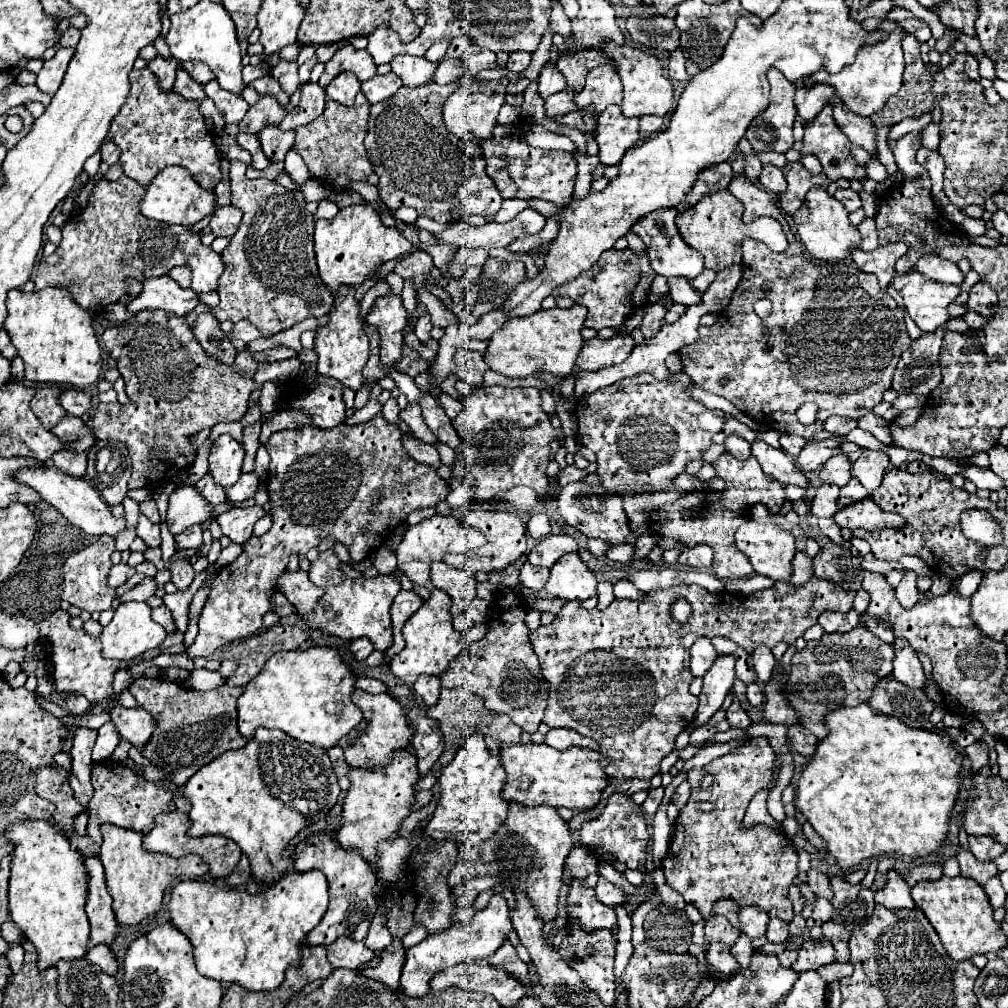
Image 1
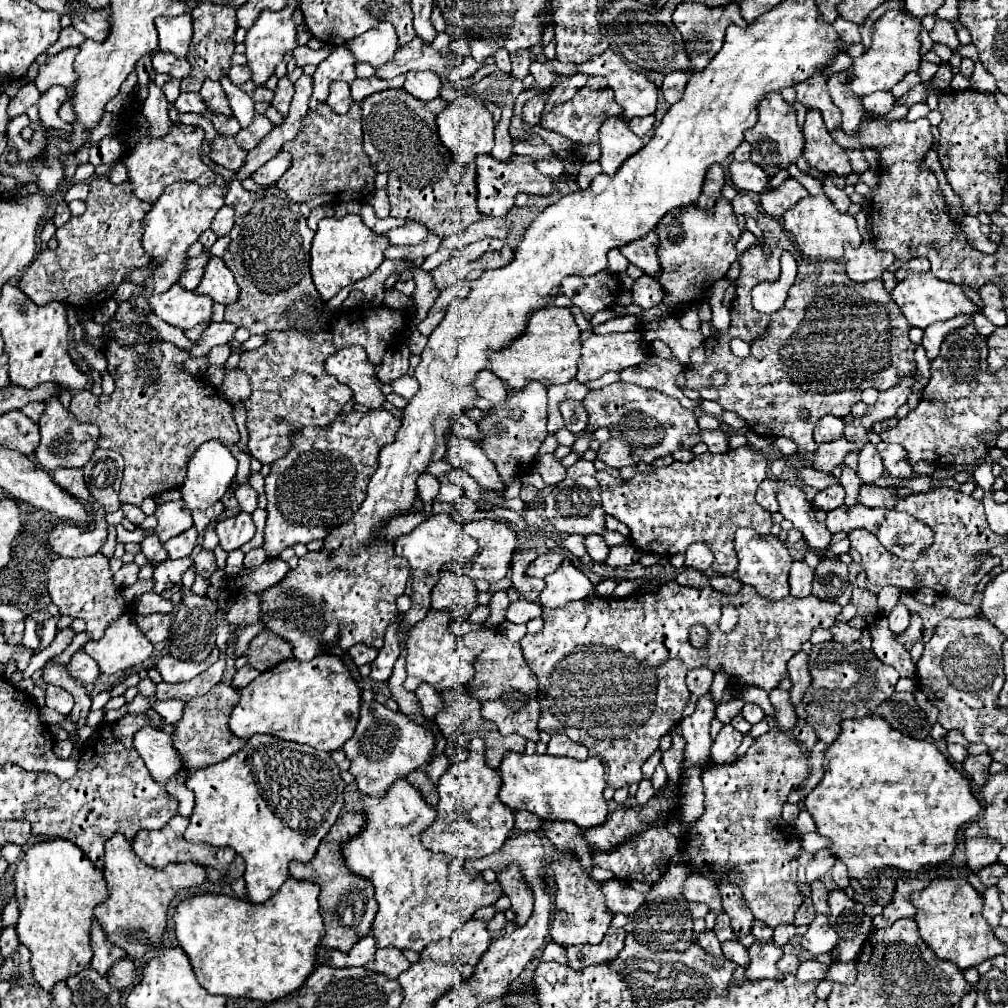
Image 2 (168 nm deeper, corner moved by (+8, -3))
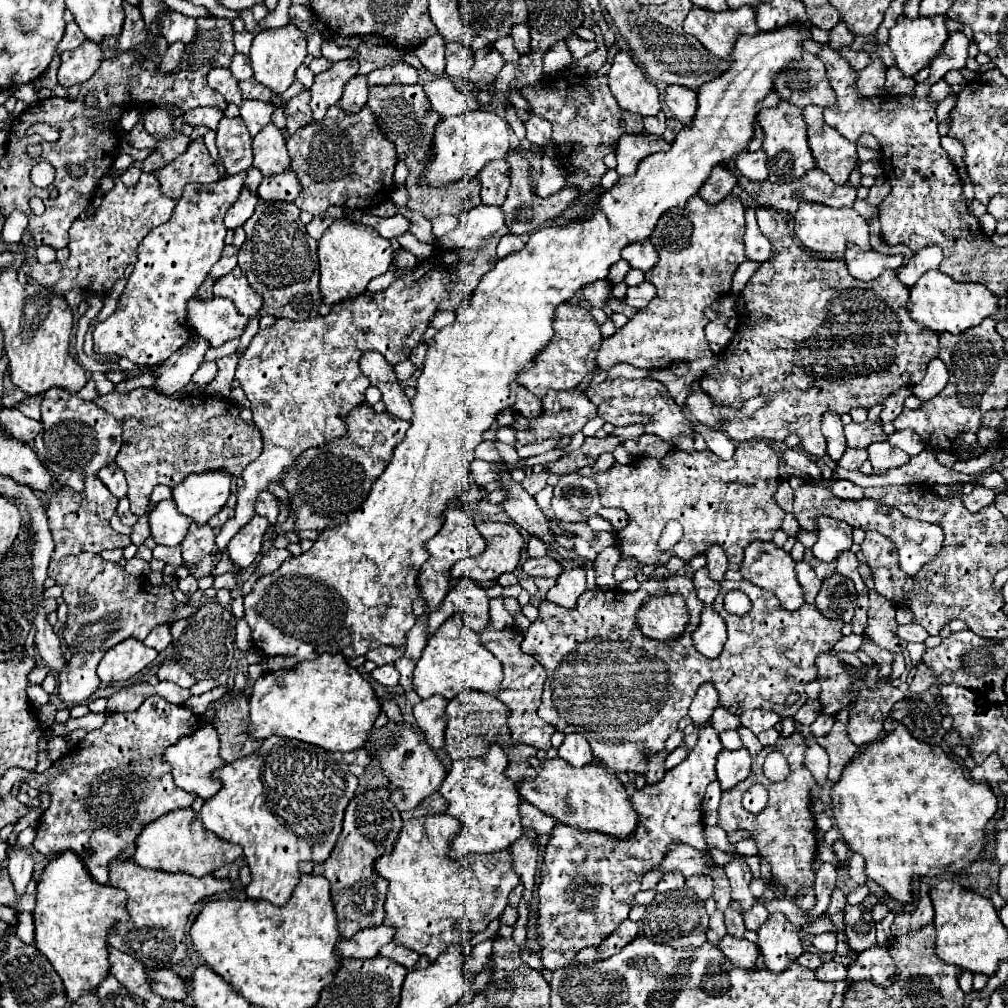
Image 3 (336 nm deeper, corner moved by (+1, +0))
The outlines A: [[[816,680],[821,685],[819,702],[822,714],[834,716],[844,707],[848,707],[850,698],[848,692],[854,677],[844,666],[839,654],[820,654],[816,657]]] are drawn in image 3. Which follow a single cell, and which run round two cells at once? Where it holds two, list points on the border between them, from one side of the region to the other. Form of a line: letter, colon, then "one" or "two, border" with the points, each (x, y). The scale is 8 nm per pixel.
A: one

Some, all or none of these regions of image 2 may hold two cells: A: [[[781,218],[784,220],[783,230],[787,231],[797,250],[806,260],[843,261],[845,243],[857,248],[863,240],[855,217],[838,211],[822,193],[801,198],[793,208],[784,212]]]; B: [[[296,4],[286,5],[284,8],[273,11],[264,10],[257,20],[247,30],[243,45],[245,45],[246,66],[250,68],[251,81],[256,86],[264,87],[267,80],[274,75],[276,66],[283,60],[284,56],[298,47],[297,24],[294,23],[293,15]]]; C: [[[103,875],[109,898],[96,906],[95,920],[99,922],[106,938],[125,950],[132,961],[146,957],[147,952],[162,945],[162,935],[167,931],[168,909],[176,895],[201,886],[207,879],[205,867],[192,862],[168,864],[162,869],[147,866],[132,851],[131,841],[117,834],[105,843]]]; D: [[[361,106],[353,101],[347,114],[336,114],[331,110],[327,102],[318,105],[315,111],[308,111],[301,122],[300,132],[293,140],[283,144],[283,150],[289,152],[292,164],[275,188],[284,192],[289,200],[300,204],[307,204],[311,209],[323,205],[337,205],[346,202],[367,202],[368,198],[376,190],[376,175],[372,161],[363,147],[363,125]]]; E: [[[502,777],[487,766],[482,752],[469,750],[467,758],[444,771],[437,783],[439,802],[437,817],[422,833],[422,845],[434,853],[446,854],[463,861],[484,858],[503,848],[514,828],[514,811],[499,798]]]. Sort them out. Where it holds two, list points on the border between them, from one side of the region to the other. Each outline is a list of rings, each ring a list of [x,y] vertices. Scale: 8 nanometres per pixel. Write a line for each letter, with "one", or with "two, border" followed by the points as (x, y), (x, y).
A: one
B: one
C: one
D: one
E: one

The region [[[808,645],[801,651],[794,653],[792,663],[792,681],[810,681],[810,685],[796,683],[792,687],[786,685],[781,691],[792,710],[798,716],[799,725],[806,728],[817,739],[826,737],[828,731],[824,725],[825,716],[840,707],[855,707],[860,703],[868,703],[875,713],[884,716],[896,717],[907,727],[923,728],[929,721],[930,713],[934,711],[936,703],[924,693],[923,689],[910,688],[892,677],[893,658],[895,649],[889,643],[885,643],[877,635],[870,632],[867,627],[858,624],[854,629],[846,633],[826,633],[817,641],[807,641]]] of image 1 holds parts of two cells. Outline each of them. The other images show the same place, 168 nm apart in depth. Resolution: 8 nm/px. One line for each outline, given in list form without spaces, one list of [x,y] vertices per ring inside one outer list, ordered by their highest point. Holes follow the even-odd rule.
[[[860,624],[846,633],[824,632],[821,639],[807,642],[804,649],[796,650],[792,656],[792,681],[810,681],[810,685],[786,685],[781,693],[796,712],[799,725],[820,740],[828,734],[824,725],[828,713],[840,707],[867,703],[876,682],[883,677],[892,676],[895,649]]]
[[[892,676],[876,682],[867,703],[875,713],[896,717],[903,725],[915,728],[926,727],[930,713],[937,705],[923,689],[910,688]]]

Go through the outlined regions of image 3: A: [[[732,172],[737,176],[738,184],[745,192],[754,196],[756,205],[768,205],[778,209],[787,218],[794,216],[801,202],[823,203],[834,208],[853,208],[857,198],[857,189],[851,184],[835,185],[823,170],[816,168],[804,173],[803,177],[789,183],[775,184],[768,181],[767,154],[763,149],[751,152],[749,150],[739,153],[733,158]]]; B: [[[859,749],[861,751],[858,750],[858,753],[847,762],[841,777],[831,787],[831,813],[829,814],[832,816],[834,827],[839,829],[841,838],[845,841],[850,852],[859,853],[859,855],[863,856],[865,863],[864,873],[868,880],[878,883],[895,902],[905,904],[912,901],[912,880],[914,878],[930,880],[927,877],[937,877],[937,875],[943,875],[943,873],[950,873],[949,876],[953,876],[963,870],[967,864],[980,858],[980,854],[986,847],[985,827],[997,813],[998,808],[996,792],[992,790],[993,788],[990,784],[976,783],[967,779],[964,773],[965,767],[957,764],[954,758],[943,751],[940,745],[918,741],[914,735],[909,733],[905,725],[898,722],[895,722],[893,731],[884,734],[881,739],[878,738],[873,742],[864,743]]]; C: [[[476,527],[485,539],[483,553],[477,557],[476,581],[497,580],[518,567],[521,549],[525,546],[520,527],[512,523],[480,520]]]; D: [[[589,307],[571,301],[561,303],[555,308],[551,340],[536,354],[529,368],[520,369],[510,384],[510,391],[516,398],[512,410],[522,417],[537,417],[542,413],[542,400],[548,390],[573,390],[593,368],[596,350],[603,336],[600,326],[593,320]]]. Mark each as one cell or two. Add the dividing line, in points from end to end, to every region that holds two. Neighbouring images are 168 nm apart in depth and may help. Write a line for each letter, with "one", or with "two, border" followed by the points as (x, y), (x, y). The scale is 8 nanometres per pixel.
A: two, border (732, 167), (753, 183), (767, 180)
B: one
C: one
D: two, border (513, 380), (527, 389), (541, 400)

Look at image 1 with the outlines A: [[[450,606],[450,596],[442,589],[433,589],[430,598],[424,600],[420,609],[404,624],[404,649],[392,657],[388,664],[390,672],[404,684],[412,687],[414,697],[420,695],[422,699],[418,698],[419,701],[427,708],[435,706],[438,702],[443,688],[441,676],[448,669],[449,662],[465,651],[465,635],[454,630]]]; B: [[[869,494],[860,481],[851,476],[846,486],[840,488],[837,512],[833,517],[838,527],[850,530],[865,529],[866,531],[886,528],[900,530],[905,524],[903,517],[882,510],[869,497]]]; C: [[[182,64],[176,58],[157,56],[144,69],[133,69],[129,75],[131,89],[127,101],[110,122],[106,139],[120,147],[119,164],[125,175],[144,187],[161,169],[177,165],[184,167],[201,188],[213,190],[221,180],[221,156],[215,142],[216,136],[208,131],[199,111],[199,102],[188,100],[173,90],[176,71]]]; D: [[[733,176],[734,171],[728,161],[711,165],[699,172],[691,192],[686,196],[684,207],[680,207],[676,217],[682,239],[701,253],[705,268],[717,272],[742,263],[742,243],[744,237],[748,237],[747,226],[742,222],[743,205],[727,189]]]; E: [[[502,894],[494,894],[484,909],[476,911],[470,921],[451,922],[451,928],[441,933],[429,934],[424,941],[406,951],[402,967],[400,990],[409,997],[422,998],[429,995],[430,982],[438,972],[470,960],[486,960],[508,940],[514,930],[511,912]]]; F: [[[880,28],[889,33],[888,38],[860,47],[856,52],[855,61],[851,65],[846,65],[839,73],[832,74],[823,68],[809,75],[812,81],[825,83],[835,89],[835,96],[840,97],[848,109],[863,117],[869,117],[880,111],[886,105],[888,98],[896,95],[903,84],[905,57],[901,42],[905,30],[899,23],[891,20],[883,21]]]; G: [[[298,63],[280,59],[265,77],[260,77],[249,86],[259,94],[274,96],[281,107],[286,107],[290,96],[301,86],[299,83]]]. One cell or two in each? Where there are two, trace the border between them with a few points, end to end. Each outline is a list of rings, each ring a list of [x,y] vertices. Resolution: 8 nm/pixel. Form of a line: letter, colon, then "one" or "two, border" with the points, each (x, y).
A: two, border (440, 676), (422, 673), (412, 686)
B: two, border (868, 497), (866, 496), (855, 503), (837, 510)
C: two, border (147, 67), (155, 75), (162, 88), (172, 90)
D: two, border (726, 188), (706, 193), (691, 207), (684, 207)
E: one
F: one
G: two, border (269, 74), (279, 85), (289, 96)

